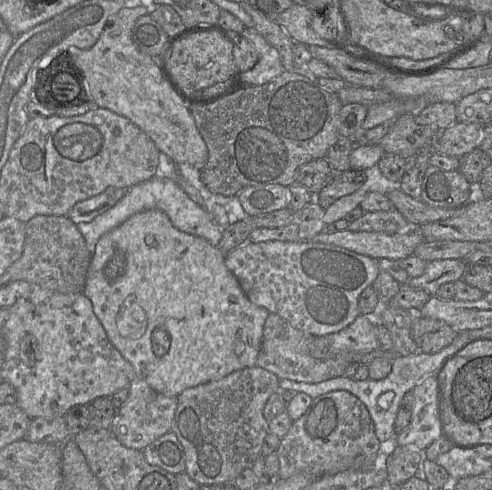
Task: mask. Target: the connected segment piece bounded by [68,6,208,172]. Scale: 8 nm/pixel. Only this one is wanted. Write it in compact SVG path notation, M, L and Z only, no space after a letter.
M144 6L123 7L107 21L99 39L91 48L70 48L68 52L84 77L91 99L98 107L129 119L173 162L190 164L201 172L208 160L208 148L189 106L162 77L155 59L140 51L132 40L135 22L146 14L148 9Z

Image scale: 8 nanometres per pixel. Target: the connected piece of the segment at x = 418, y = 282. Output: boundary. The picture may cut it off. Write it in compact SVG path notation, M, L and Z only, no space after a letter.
M442 259L427 262L422 275L410 278L407 285L411 288L422 289L430 296L435 296L439 287L448 282L455 283L463 278L465 261L461 259Z

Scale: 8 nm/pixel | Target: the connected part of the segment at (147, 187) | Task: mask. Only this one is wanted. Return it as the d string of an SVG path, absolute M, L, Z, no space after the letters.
M159 175L128 188L125 195L114 206L90 222L77 224L77 228L85 239L88 250L94 252L102 235L113 230L132 215L146 209L158 209L164 212L177 229L204 238L212 246L217 247L220 243L223 230L215 223L207 210L195 203L175 180Z

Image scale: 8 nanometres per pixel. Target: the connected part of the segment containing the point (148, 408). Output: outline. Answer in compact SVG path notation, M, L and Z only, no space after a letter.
M135 377L129 386L127 399L117 409L110 430L121 444L142 451L159 437L171 431L178 398L152 389L144 380Z

